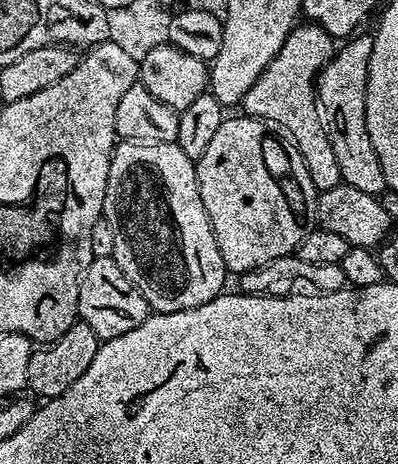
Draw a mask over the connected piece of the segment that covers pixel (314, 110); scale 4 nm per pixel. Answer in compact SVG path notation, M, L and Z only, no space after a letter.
M311 22L297 23L286 38L286 42L282 42L282 50L278 50L270 66L262 70L258 82L254 82L250 90L246 90L246 98L242 105L243 115L253 116L256 120L264 120L295 144L298 154L302 154L302 162L306 162L306 170L310 170L310 182L314 182L317 193L334 190L334 186L342 183L342 170L338 170L338 158L334 158L334 146L330 146L328 132L324 129L324 118L320 115L320 106L316 102L316 78L320 70L332 60L337 47L337 41L322 26Z

